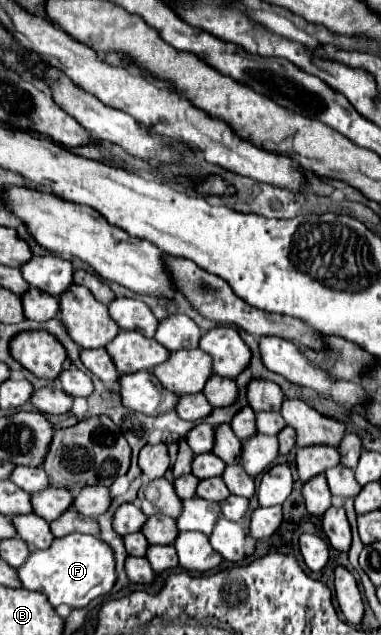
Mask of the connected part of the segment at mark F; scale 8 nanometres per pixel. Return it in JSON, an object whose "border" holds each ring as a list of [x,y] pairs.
{"border":[[[83,533],[55,537],[49,549],[33,549],[29,559],[17,567],[17,577],[25,589],[45,593],[53,607],[65,603],[73,609],[85,607],[91,599],[109,593],[117,579],[111,547],[99,537]]]}

